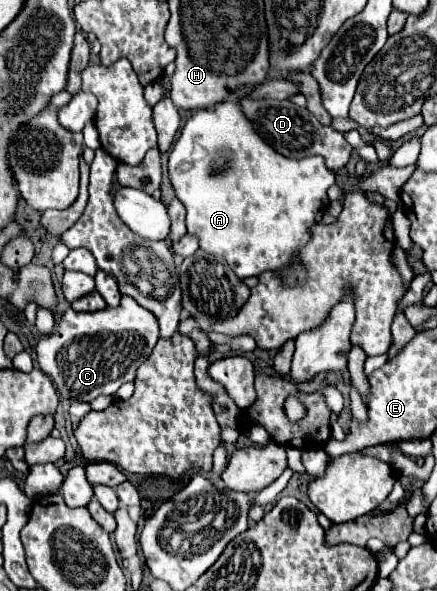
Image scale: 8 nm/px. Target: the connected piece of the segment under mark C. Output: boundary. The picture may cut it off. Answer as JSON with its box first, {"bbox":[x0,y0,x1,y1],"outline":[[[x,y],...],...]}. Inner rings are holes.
{"bbox":[36,296,158,402],"outline":[[[122,296],[122,304],[116,308],[84,314],[68,308],[56,330],[36,344],[36,354],[42,372],[52,378],[62,398],[92,402],[100,394],[114,396],[122,384],[134,380],[138,366],[150,356],[158,338],[158,322],[154,314],[138,306],[134,298]],[[124,332],[126,344],[120,344]]]}

